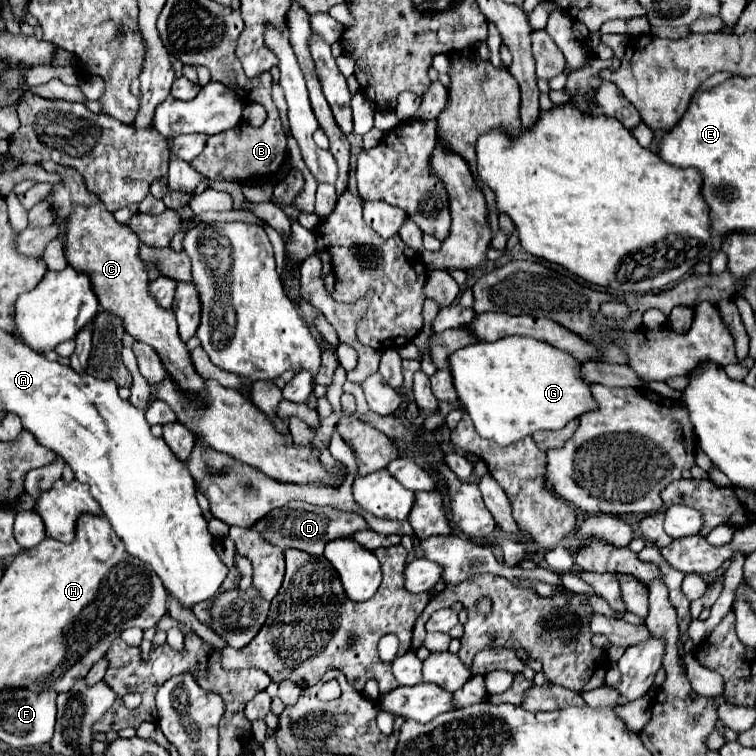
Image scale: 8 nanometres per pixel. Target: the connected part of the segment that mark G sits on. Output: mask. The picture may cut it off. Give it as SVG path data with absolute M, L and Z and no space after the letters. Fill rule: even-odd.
M504 337L494 343L474 343L458 349L450 357L450 371L458 397L464 403L464 409L470 413L478 435L482 435L484 439L492 439L498 445L516 443L532 435L534 431L562 429L568 421L598 409L588 383L580 375L578 359L550 343L532 337Z

